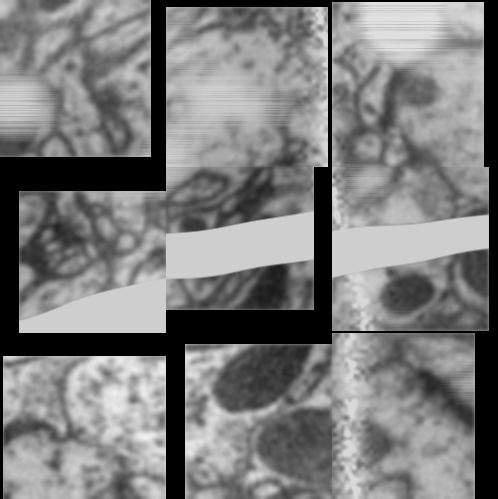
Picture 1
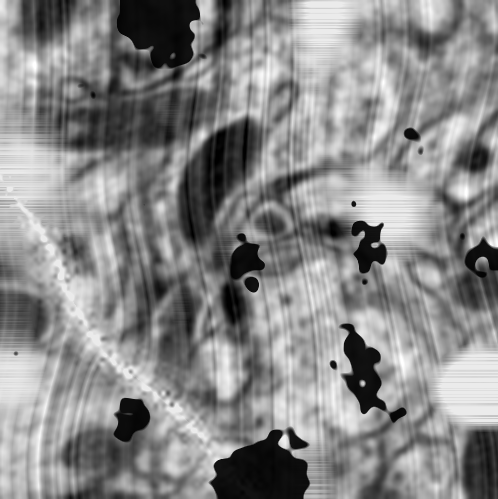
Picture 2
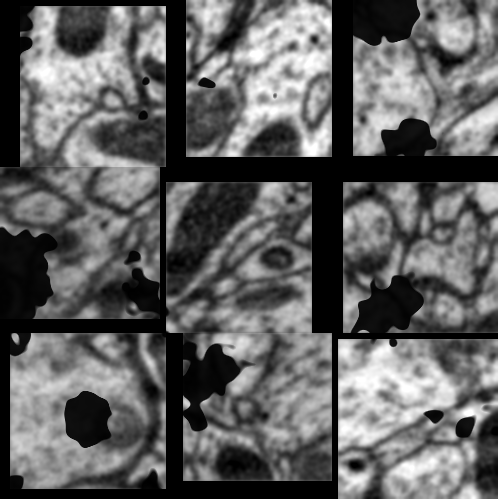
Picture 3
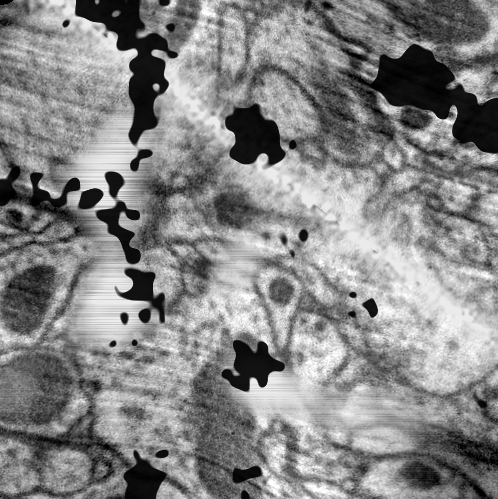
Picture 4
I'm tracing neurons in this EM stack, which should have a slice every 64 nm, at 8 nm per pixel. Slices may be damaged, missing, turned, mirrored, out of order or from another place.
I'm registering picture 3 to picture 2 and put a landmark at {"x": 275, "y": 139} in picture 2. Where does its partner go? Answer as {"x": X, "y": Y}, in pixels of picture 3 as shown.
{"x": 319, "y": 143}

